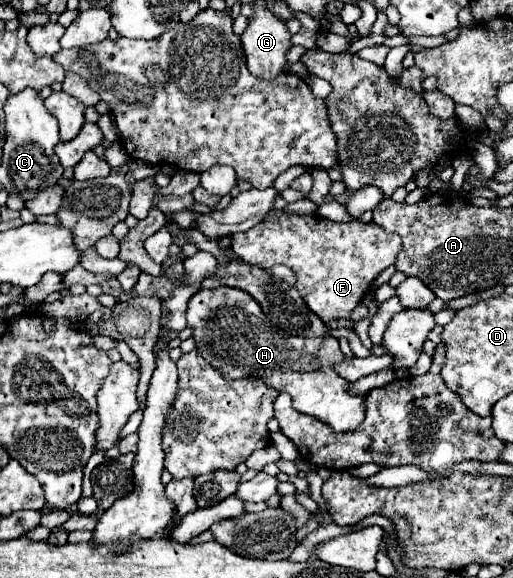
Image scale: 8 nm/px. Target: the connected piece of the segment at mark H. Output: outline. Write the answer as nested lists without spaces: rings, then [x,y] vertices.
[[[217,288],[213,292],[197,292],[187,306],[187,326],[193,330],[195,350],[203,356],[215,370],[219,370],[227,380],[239,378],[261,378],[267,386],[275,388],[277,392],[287,392],[293,400],[293,408],[301,414],[311,414],[323,422],[327,422],[335,432],[355,430],[365,418],[365,398],[351,396],[347,392],[347,382],[341,378],[333,366],[345,360],[343,352],[339,350],[337,338],[323,336],[323,338],[295,338],[287,336],[281,330],[271,328],[269,318],[257,306],[257,302],[243,290],[235,288]]]

